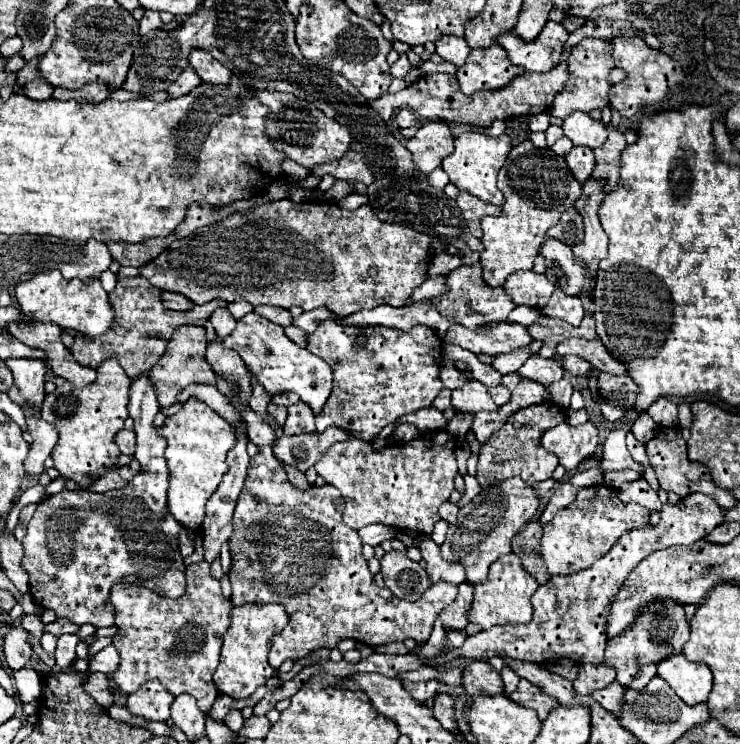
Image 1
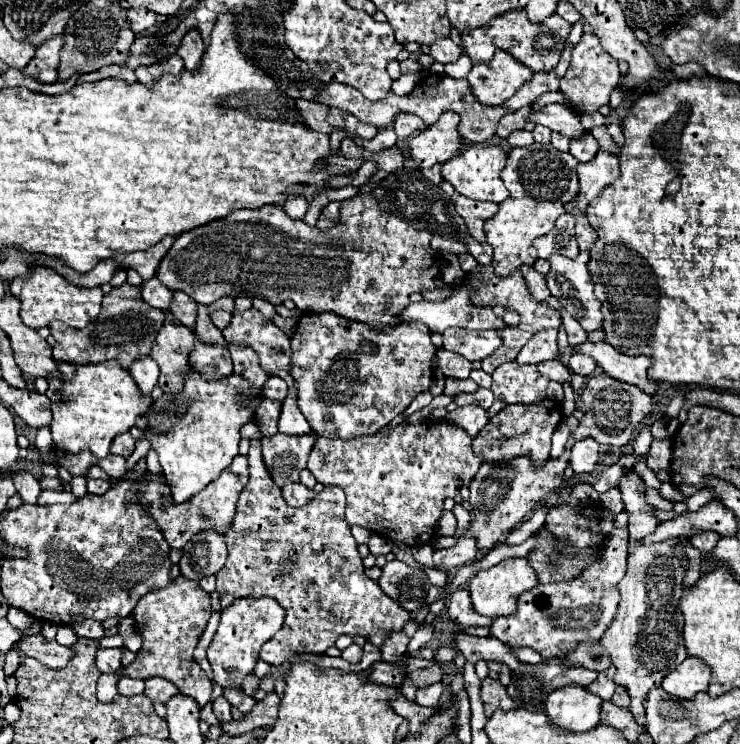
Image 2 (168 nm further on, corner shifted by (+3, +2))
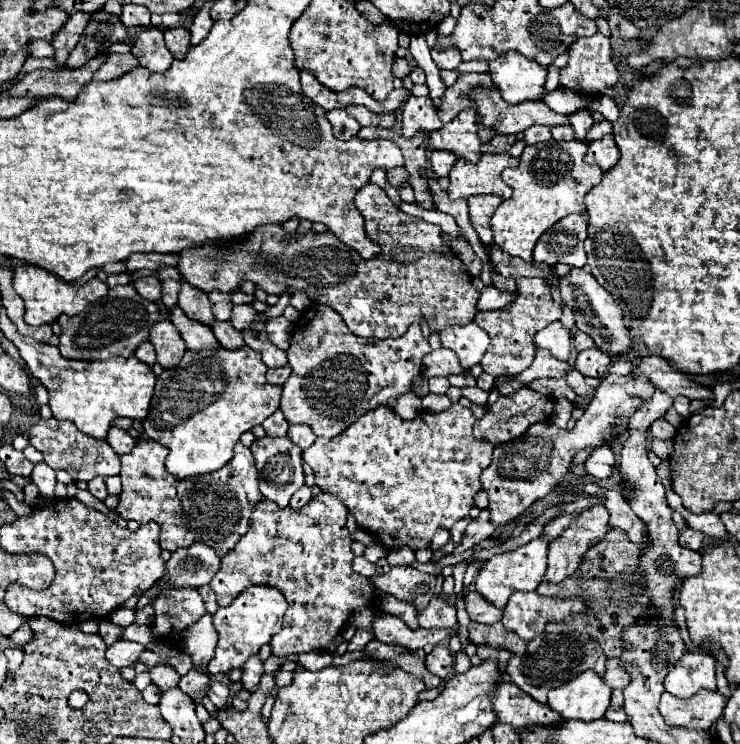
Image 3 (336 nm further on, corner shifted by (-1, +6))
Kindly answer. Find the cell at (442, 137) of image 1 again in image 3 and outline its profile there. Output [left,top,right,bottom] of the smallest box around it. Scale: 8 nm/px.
[429,108,481,162]

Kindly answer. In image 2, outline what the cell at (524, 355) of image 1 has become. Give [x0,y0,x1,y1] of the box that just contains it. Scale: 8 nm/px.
[517,330,559,364]

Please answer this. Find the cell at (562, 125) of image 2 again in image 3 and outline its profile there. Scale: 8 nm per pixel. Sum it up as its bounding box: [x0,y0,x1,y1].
[469,86,569,136]

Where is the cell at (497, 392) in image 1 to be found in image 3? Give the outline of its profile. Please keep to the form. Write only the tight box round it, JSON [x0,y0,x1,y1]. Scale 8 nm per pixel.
[463,386,489,404]

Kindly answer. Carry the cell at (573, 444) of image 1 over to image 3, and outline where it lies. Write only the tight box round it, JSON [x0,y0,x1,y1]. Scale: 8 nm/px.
[585,446,617,480]

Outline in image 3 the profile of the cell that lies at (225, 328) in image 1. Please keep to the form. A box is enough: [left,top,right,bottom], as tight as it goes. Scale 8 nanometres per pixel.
[209,292,231,320]

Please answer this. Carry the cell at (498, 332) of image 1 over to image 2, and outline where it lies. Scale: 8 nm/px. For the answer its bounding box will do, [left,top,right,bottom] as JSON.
[443,328,501,360]

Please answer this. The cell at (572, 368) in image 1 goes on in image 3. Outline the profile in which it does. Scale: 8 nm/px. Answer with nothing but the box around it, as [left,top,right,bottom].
[575,348,611,378]

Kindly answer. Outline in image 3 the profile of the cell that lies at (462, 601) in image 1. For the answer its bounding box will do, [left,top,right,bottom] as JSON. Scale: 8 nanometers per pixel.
[465,592,503,624]

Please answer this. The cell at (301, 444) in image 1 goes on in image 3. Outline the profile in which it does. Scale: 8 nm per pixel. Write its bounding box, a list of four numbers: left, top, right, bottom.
[251,438,305,508]

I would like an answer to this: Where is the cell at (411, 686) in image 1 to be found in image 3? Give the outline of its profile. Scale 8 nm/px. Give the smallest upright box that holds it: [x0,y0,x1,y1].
[425,644,453,680]

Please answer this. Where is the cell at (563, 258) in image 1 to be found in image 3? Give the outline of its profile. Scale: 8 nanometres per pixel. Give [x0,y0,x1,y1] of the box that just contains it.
[559,268,633,356]

